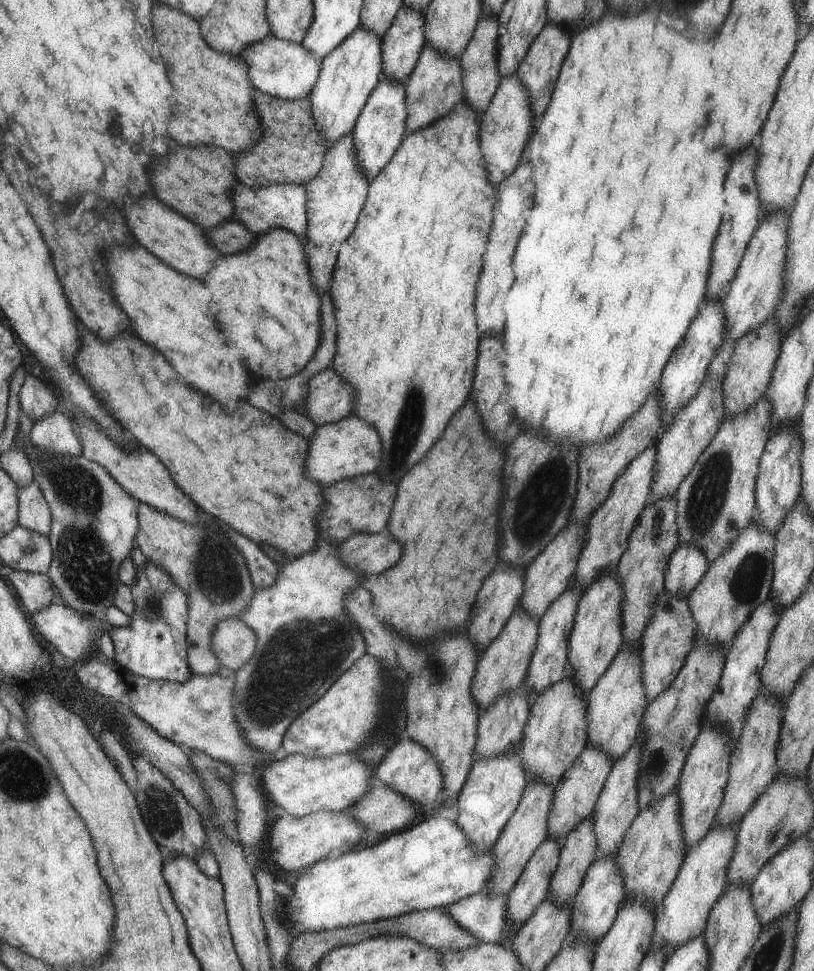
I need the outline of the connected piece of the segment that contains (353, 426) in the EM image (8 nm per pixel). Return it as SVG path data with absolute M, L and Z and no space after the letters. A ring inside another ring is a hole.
M349 414L336 423L316 426L307 442L305 476L323 484L322 487L346 478L373 473L381 460L382 446L377 431L355 414Z

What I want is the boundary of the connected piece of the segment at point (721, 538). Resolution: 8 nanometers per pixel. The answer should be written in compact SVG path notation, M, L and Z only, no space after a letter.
M764 396L744 413L725 417L674 494L679 542L698 547L708 564L735 540L738 532L753 518L758 462L771 428L770 407Z

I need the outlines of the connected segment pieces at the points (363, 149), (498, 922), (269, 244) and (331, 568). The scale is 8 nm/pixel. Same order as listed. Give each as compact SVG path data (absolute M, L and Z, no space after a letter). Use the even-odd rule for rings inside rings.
M384 75L379 77L379 82L369 93L356 123L352 128L352 150L358 168L366 181L370 183L378 176L392 154L397 150L401 139L404 137L404 120L407 114L404 100L404 82L392 83Z
M476 892L441 907L454 921L457 927L484 943L510 942L516 931L504 923L504 904L507 895L489 897Z
M271 227L256 235L251 244L239 254L217 258L217 264L207 272L207 276L198 278L203 279L203 282L197 284L201 284L203 292L207 294L211 320L215 322L215 328L221 328L225 344L231 344L231 348L237 350L243 348L243 364L247 364L249 372L255 372L261 378L277 380L297 374L309 362L319 344L319 300L315 292L309 290L311 282L302 244L302 238L295 233Z
M324 533L318 535L314 549L304 552L289 562L285 562L278 570L275 580L268 587L255 590L255 593L251 595L248 603L240 610L240 614L237 616L243 624L246 624L255 633L256 645L254 653L234 671L235 676L231 689L232 713L238 730L242 733L244 739L248 741L253 749L258 749L265 754L272 754L281 746L282 736L289 724L293 722L293 719L306 708L309 708L316 700L319 700L319 697L323 696L323 693L335 682L335 679L339 678L365 652L365 643L360 635L360 630L351 620L348 613L344 611L344 602L342 600L350 590L354 590L355 587L358 587L361 582L365 582L367 579L357 575L352 569L342 564L336 555L337 547L335 544L328 542Z

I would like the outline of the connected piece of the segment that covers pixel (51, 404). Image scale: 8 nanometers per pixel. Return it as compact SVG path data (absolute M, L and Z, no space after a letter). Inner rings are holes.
M25 374L23 384L18 392L20 410L23 411L31 420L35 422L42 416L55 411L57 399L53 393L47 390L47 386L33 378L30 374Z

